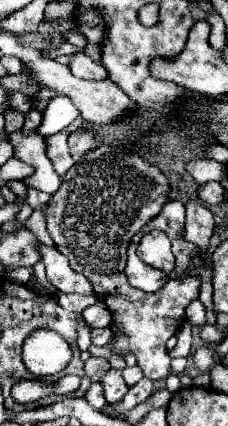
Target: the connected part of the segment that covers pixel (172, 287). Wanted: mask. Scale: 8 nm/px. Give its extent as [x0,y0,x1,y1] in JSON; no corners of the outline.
[46,146,198,380]

